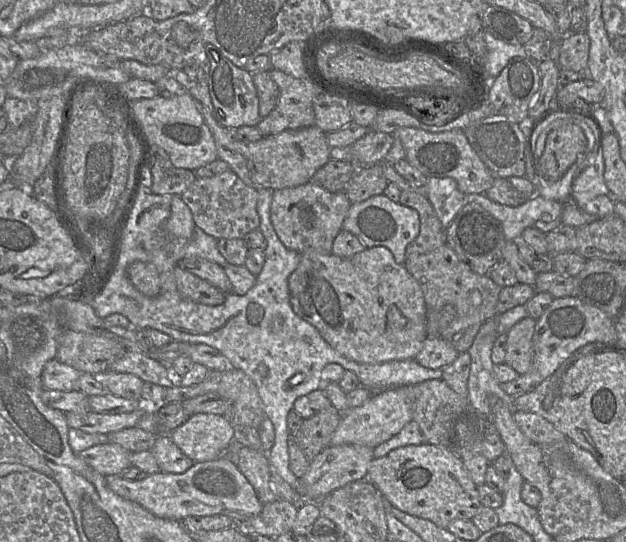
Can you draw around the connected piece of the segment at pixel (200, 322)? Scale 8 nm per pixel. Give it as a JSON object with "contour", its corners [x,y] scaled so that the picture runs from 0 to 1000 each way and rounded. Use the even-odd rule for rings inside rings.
{"contour":[[[417,349],[412,352],[411,393],[414,397],[414,424],[423,441],[423,480],[415,504],[409,509],[406,526],[390,544],[377,544],[372,539],[363,541],[355,561],[345,565],[326,563],[292,550],[283,531],[276,500],[254,504],[257,548],[236,550],[224,541],[212,526],[206,528],[198,520],[192,500],[185,511],[176,511],[161,539],[142,554],[142,561],[153,581],[165,589],[173,581],[190,577],[200,583],[216,607],[244,605],[270,618],[278,629],[299,631],[307,635],[329,635],[347,644],[369,670],[371,677],[390,686],[407,708],[412,727],[420,744],[423,766],[431,773],[439,793],[439,815],[435,827],[423,836],[433,858],[457,889],[476,904],[479,882],[474,882],[462,862],[462,792],[458,784],[460,762],[468,755],[474,734],[494,727],[513,716],[513,685],[527,670],[538,670],[551,683],[565,686],[578,712],[585,714],[593,727],[605,725],[621,716],[661,710],[681,701],[706,699],[704,681],[684,681],[673,675],[661,662],[631,664],[602,672],[573,670],[559,664],[534,646],[511,618],[506,607],[476,585],[466,572],[462,548],[460,515],[478,485],[479,469],[457,458],[444,439],[433,406],[431,378],[435,354],[438,351]],[[414,672],[423,672],[428,679],[428,692],[417,694],[412,686]],[[471,690],[482,690],[484,703],[465,710],[465,699]]]}

